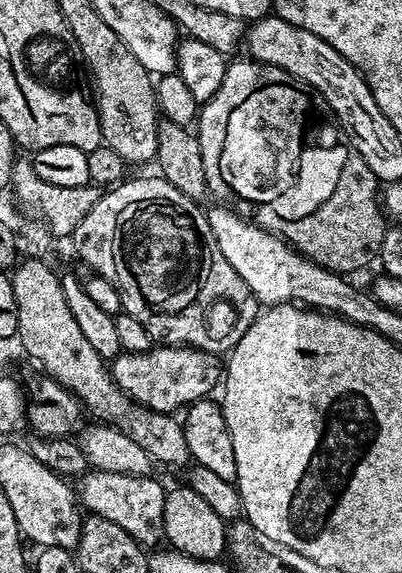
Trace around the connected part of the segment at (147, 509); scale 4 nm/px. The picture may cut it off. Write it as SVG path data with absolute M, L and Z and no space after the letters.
M89 469L80 476L81 489L79 487L79 503L86 512L101 515L107 521L115 521L127 534L133 536L138 543L150 545L149 543L162 542L165 534L163 525L163 505L167 494L166 488L161 488L161 483L149 475L128 475L127 473L107 473Z

